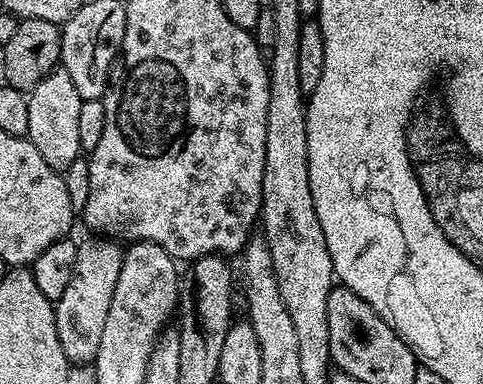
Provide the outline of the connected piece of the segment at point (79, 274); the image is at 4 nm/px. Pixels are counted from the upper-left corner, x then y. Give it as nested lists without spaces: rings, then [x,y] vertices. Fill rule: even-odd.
[[[90,238],[94,240],[81,241],[76,250],[76,266],[72,274],[72,282],[68,282],[68,290],[60,294],[54,304],[56,318],[56,334],[60,338],[60,346],[64,354],[70,359],[71,365],[93,365],[96,354],[100,350],[100,337],[104,335],[104,322],[108,319],[108,306],[112,306],[112,294],[116,291],[116,281],[120,279],[120,266],[124,251],[121,243],[110,238]]]

